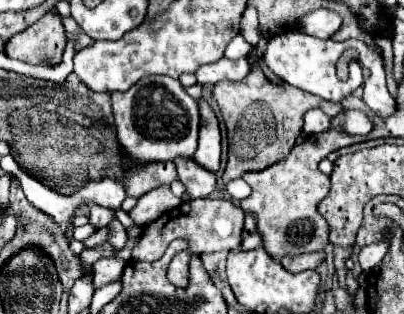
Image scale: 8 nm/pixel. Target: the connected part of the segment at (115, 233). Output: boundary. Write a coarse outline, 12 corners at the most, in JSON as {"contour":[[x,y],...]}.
{"contour":[[114,218],[107,227],[108,241],[122,249],[127,241],[124,226]]}

